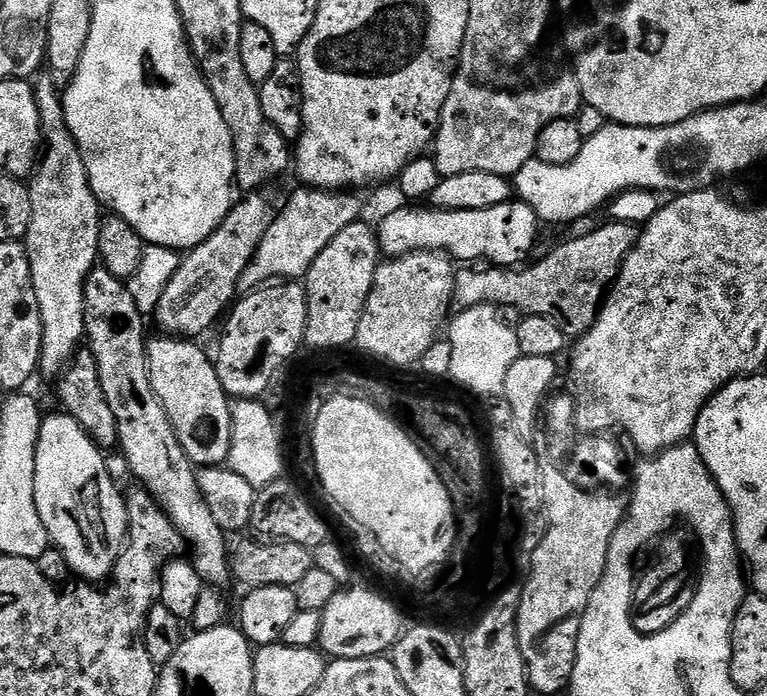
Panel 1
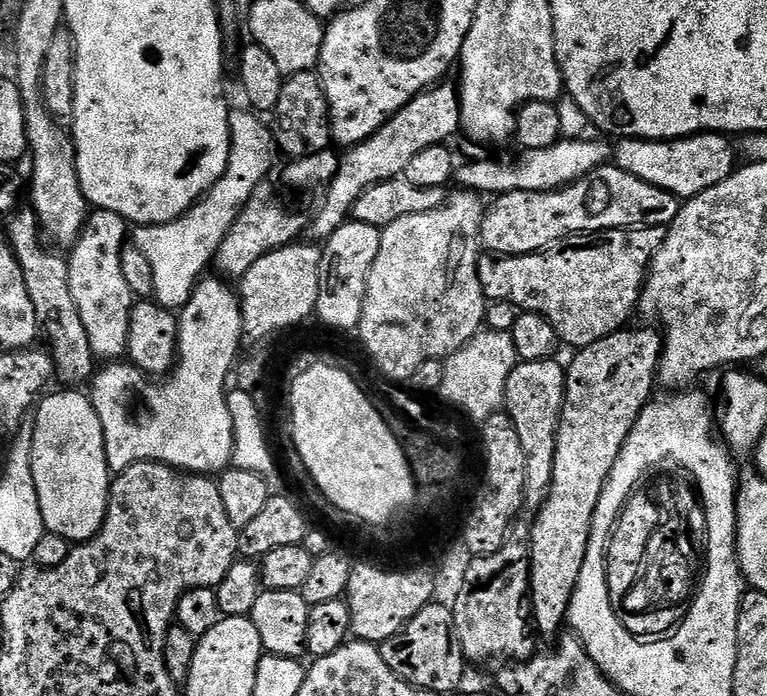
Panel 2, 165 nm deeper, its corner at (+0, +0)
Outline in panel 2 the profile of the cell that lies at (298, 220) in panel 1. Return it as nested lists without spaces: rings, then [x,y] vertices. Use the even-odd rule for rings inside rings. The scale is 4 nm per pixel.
[[[441,82],[433,87],[419,92],[411,102],[402,106],[379,130],[360,144],[353,144],[347,149],[348,153],[340,156],[340,169],[330,182],[330,190],[326,194],[326,202],[320,211],[315,213],[310,224],[310,232],[320,242],[327,242],[343,224],[348,223],[352,207],[370,186],[383,180],[395,180],[403,177],[406,166],[410,166],[422,150],[430,146],[448,144],[460,127],[460,94],[455,83]]]

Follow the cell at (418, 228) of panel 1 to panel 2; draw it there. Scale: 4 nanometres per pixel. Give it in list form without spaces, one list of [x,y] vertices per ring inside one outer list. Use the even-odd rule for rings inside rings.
[[[605,166],[555,192],[506,192],[491,202],[480,227],[481,245],[496,256],[521,256],[551,248],[570,236],[610,228],[667,228],[678,218],[682,200],[620,168]]]

